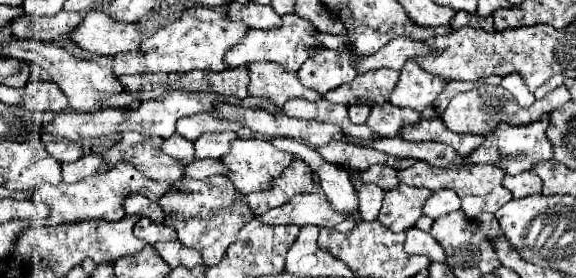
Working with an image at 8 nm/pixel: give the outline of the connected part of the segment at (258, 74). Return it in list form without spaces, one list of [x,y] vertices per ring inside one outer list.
[[[249,64],[249,94],[251,96],[267,96],[277,106],[283,106],[291,98],[305,98],[309,102],[315,102],[321,98],[319,92],[313,92],[305,88],[297,74],[285,72],[279,64]]]

